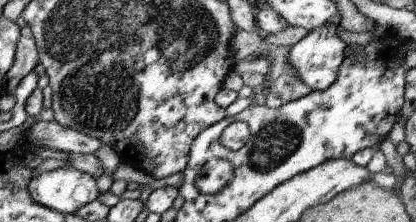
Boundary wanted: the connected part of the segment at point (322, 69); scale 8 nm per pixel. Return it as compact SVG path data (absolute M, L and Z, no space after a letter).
M325 23L322 27L311 29L299 42L290 46L288 59L293 70L298 72L300 79L312 91L326 91L337 80L339 69L347 54L347 44L338 35L338 27L331 23Z

